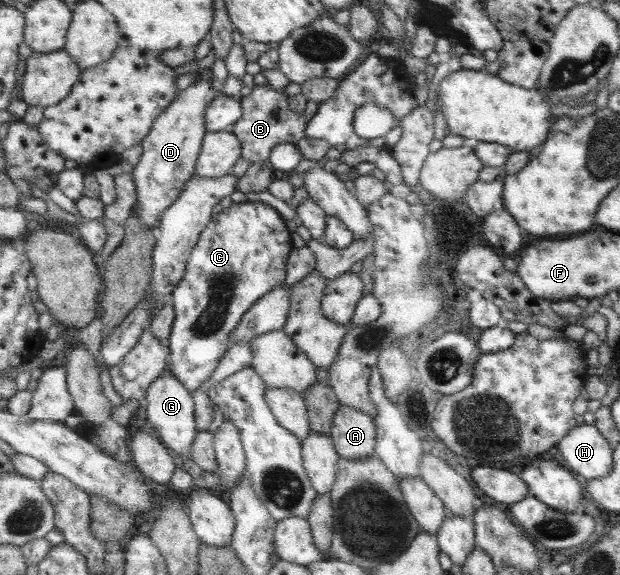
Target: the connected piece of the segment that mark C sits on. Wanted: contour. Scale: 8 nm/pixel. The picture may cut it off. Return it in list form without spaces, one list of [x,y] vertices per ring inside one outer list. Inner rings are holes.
[[[232,203],[213,216],[191,253],[183,281],[173,293],[175,323],[170,337],[170,369],[190,391],[200,389],[211,379],[230,348],[231,334],[250,307],[286,282],[288,259],[293,248],[292,232],[286,221],[268,203]]]

